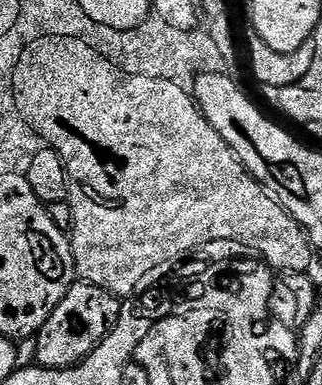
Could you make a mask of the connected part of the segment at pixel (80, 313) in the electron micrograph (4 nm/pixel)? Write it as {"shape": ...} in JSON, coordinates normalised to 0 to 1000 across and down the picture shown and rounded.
{"shape":[[[233,735],[196,766],[183,797],[158,808],[146,839],[112,870],[112,945],[140,958],[217,958],[270,922],[295,912],[295,901],[351,855],[354,839],[376,816],[379,784],[348,761],[320,756],[292,740]]]}

